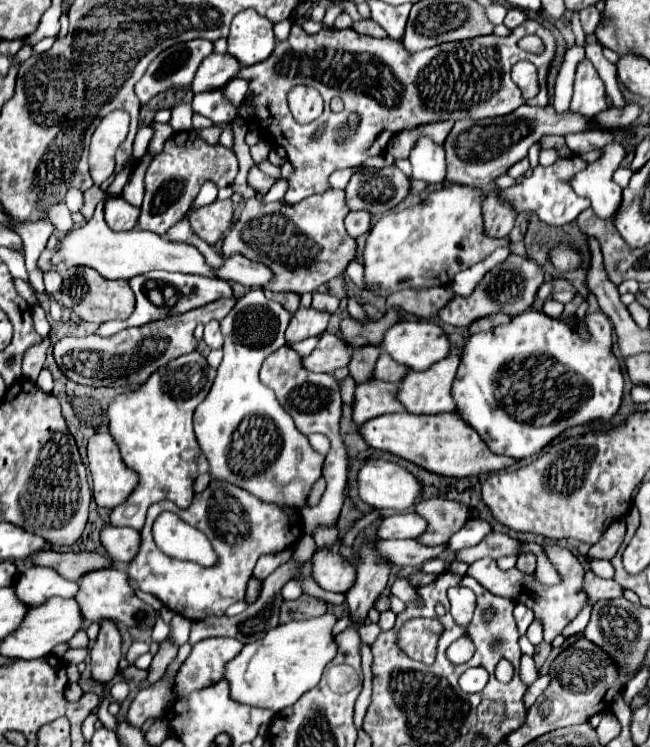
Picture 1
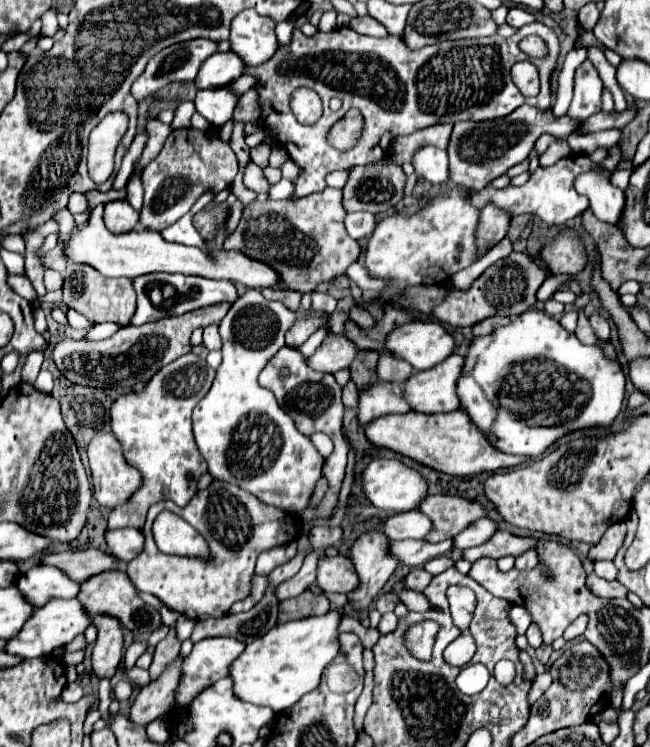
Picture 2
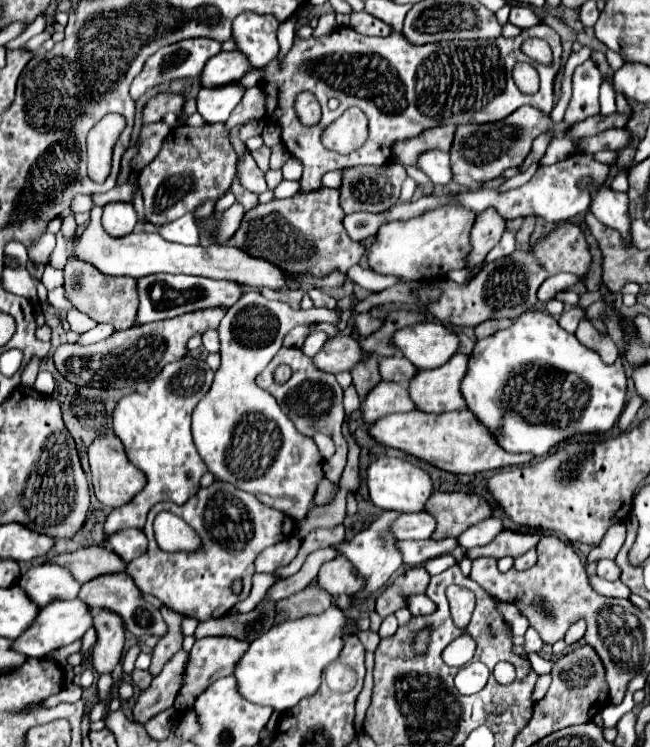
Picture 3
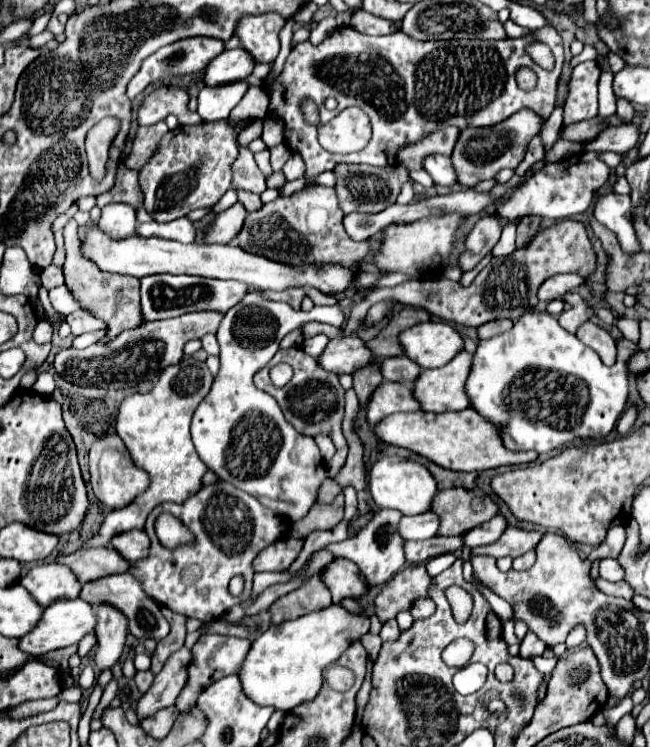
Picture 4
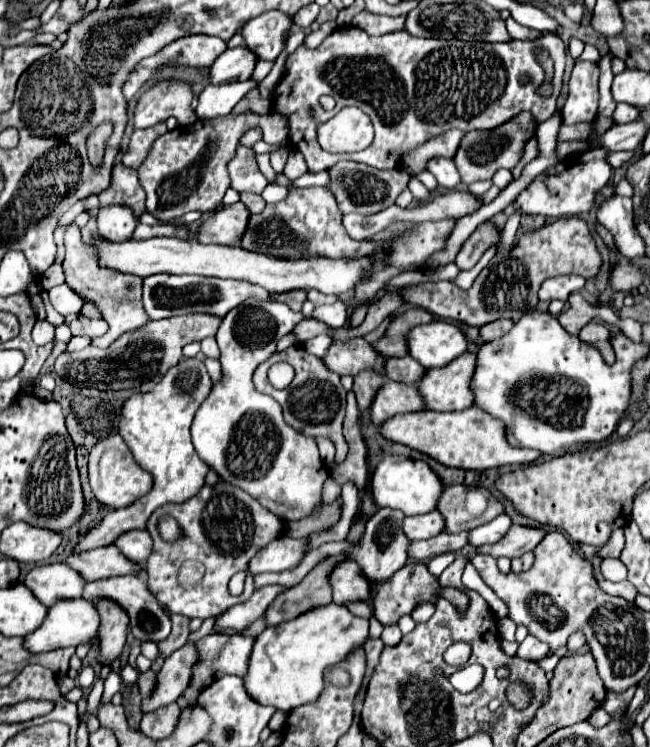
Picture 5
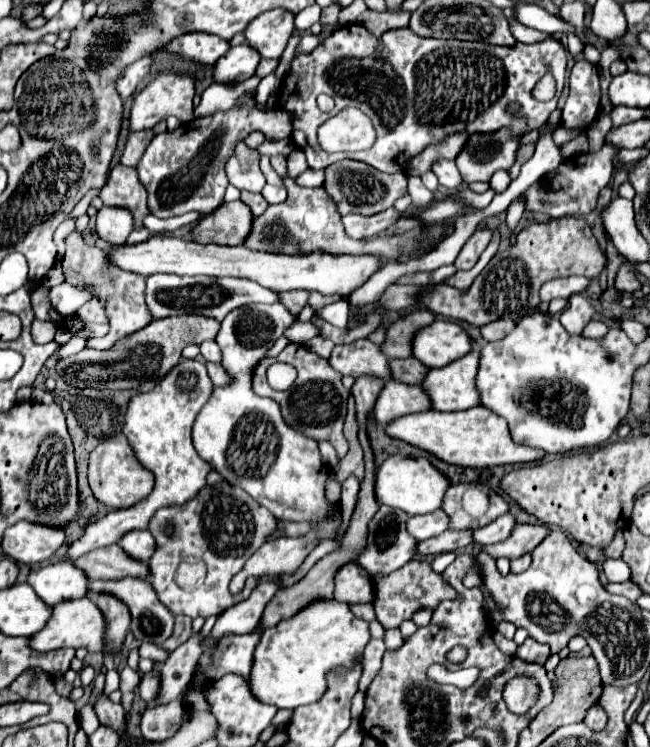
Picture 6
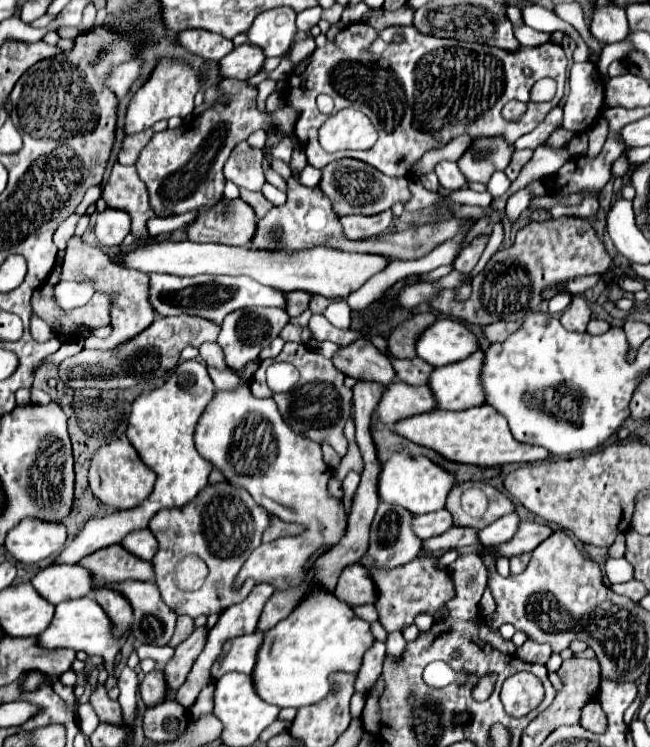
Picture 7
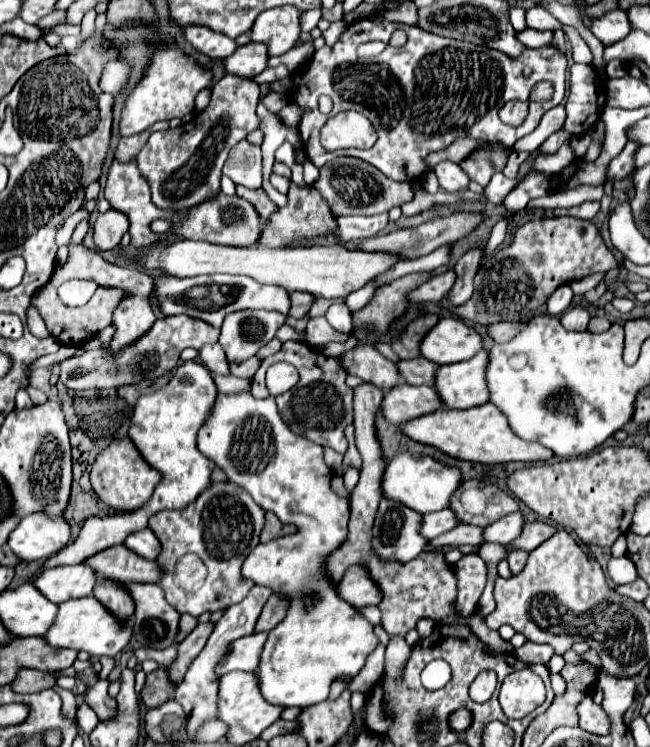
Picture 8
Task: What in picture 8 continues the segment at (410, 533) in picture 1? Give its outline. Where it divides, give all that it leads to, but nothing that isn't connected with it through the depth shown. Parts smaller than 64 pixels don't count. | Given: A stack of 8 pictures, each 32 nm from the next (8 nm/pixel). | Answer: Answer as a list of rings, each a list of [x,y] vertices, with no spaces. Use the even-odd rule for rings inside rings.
[[[440,510],[440,512],[432,512],[432,514],[424,514],[422,516],[422,526],[420,526],[420,534],[426,540],[432,540],[434,536],[440,536],[444,532],[448,532],[450,528],[458,526],[458,520],[454,516],[454,512]]]

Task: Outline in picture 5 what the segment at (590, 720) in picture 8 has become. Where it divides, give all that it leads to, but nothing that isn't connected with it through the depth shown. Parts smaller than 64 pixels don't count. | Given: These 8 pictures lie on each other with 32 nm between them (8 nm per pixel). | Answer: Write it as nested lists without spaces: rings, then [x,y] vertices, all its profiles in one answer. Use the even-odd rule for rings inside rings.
[[[596,708],[592,714],[590,714],[590,724],[594,726],[594,728],[602,728],[602,726],[606,726],[608,724],[608,720],[610,720],[610,716],[606,714],[606,710],[604,708]]]

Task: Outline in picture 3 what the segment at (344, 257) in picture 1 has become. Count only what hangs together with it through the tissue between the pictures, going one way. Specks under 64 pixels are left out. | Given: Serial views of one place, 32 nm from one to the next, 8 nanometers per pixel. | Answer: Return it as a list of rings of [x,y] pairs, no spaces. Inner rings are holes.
[[[322,188],[318,192],[308,192],[308,196],[296,194],[286,200],[258,204],[244,214],[240,228],[226,242],[226,246],[234,246],[250,256],[268,260],[270,264],[278,266],[288,278],[292,278],[300,288],[300,274],[308,272],[320,278],[334,270],[346,272],[360,260],[362,254],[366,254],[366,248],[346,234],[342,224],[344,210],[340,208],[338,198],[338,190]]]

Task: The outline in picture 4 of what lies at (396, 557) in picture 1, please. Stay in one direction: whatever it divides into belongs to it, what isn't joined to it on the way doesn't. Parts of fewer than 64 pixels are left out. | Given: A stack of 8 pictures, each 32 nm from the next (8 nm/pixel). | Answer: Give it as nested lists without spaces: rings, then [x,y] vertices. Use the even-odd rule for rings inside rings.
[[[446,536],[446,538],[428,538],[428,540],[408,540],[404,542],[404,556],[408,564],[424,564],[426,560],[440,556],[440,554],[448,554],[448,552],[456,552],[462,548],[462,540],[460,536]]]

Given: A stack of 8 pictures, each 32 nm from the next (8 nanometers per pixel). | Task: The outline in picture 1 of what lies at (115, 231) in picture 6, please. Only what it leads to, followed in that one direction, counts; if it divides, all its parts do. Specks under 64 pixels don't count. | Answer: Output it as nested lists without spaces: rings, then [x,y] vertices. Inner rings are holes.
[[[122,196],[106,200],[106,224],[110,224],[112,230],[130,230],[136,226],[136,220],[140,216],[140,208],[132,206]]]

